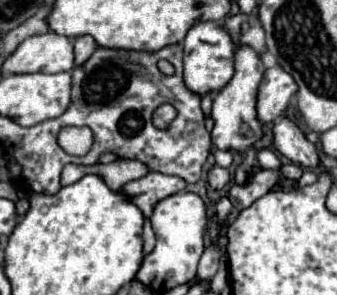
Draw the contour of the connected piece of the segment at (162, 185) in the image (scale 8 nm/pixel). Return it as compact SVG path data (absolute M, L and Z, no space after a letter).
M149 172L147 176L125 184L121 190L125 194L131 194L131 200L141 208L141 212L147 218L147 226L149 226L149 216L153 214L155 204L167 196L173 196L173 194L185 190L185 186L187 186L187 182L183 182L183 178L179 178L179 176Z

